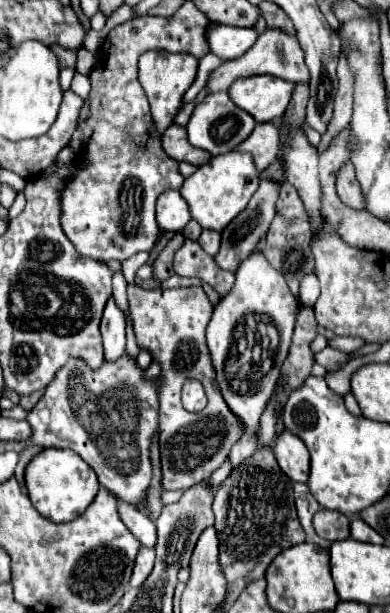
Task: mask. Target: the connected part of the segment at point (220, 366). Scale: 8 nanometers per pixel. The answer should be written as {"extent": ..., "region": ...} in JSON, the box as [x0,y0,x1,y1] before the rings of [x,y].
{"extent":[206,252,300,430],"region":[[[262,252],[250,254],[236,270],[236,284],[230,290],[228,296],[220,300],[220,304],[214,308],[214,316],[206,328],[206,342],[212,358],[212,366],[216,372],[218,388],[232,410],[236,418],[240,418],[240,424],[244,430],[254,430],[260,422],[262,412],[266,410],[280,376],[280,366],[288,356],[288,348],[292,342],[292,330],[296,322],[296,314],[300,310],[298,298],[294,298],[282,278],[280,272],[272,270],[268,260]]]}

